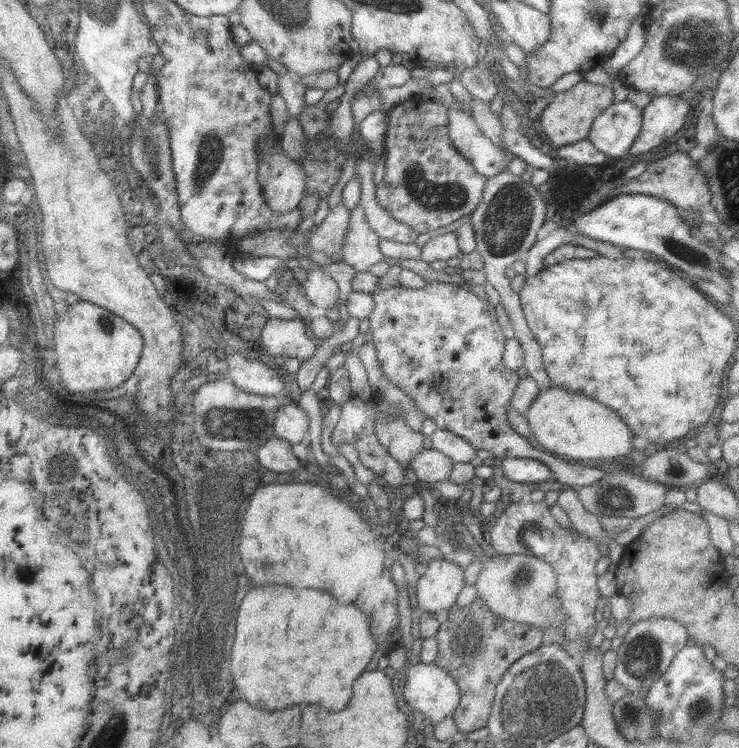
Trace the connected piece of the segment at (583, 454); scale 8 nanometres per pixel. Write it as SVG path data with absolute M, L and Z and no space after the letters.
M550 386L540 389L524 419L538 444L544 450L552 452L552 455L568 456L582 462L606 459L622 461L634 449L634 436L616 412L596 400L574 394L565 388Z

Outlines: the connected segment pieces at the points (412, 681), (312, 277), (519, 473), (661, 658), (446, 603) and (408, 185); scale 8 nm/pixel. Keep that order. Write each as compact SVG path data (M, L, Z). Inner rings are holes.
M419 662L409 665L404 684L404 701L420 712L425 722L436 725L446 716L451 716L460 700L460 690L456 681L437 664Z
M310 268L301 288L303 295L310 300L311 307L316 306L328 311L337 304L339 287L336 281L322 270Z
M503 459L502 470L505 478L520 484L544 482L546 478L550 480L550 474L552 474L543 462L532 459Z
M652 618L636 622L630 626L621 645L616 647L618 658L613 679L629 693L639 692L642 688L649 690L651 685L668 670L676 654L688 645L688 636L686 628L674 620Z
M432 559L415 585L419 613L436 613L455 606L462 587L464 569L446 559Z
M418 96L404 101L387 112L388 127L385 135L385 163L382 180L375 184L376 199L392 218L408 225L419 234L456 222L479 206L487 178L480 175L449 140L448 110L439 102L424 101Z

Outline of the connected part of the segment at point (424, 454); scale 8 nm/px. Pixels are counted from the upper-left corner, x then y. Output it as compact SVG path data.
M430 448L420 451L409 466L414 469L419 483L429 482L432 485L448 480L455 463L444 453Z

